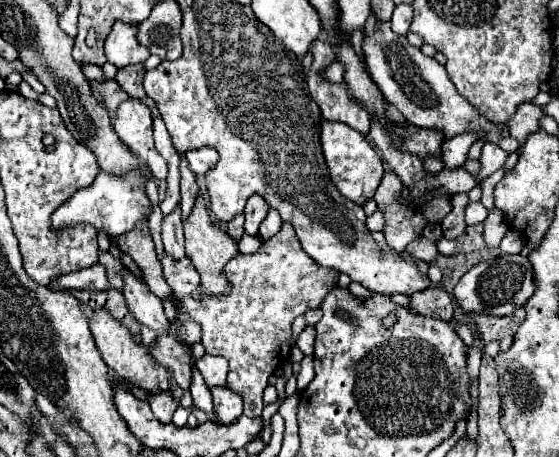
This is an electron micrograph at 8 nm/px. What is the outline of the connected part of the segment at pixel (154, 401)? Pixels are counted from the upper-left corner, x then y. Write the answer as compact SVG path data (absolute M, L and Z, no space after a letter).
M130 386L130 390L134 392L134 396L138 396L138 398L142 398L142 400L150 402L150 408L152 408L156 420L163 424L172 422L174 410L178 408L178 402L172 400L170 392L164 392L164 394L158 394L158 396L146 396L144 392L138 392L138 388L134 388L134 386Z

